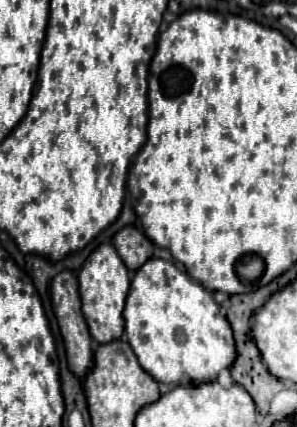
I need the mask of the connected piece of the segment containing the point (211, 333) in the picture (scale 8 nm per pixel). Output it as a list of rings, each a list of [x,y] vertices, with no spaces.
[[[148,259],[144,267],[134,273],[130,293],[124,307],[124,321],[126,321],[126,339],[132,349],[136,349],[136,357],[142,369],[154,377],[158,383],[166,385],[200,385],[216,381],[222,369],[230,369],[238,357],[236,343],[232,335],[232,327],[226,317],[220,313],[220,307],[212,299],[212,293],[192,281],[186,271],[180,271],[176,265],[164,259]]]

